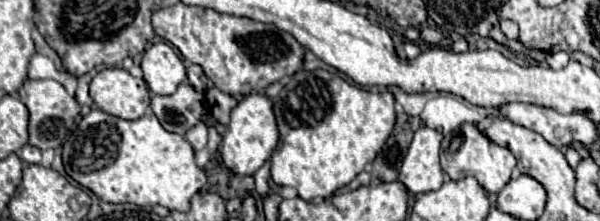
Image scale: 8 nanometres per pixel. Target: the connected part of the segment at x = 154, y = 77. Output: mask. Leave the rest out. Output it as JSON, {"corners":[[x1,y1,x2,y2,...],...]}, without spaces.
{"corners":[[154,43,144,51,142,71,150,93,154,95,170,95,186,81,184,63,166,43]]}

